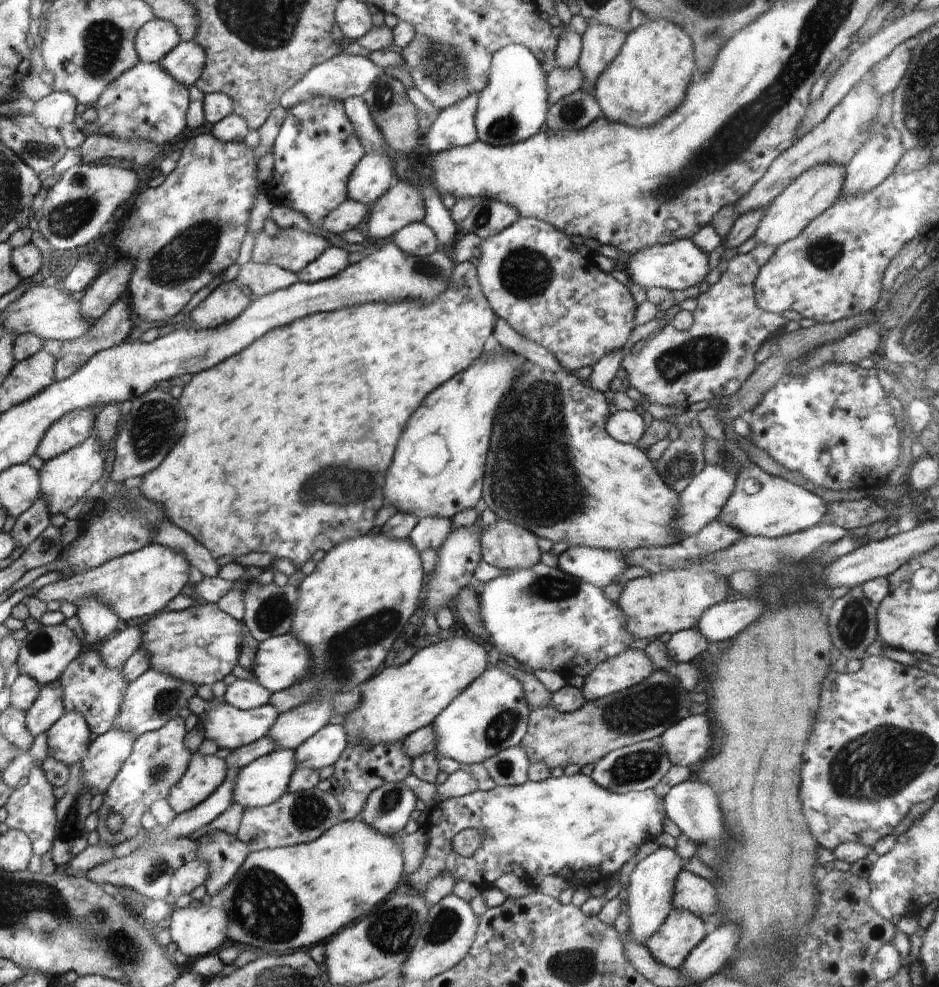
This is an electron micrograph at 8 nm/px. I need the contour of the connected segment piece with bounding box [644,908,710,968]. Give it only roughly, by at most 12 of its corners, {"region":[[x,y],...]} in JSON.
{"region":[[672,908],[644,945],[679,968],[709,930],[700,916]]}

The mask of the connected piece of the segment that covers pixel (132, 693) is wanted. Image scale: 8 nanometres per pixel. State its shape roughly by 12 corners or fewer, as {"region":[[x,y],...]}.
{"region":[[149,667],[114,727],[137,738],[179,717],[197,687]]}

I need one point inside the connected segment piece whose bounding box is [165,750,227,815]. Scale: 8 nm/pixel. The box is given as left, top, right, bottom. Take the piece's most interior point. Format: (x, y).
(205, 773)

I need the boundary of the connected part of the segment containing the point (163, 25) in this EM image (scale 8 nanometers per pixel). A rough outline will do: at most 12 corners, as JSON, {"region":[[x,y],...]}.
{"region":[[151,21],[136,53],[140,61],[159,62],[180,44],[179,29]]}

